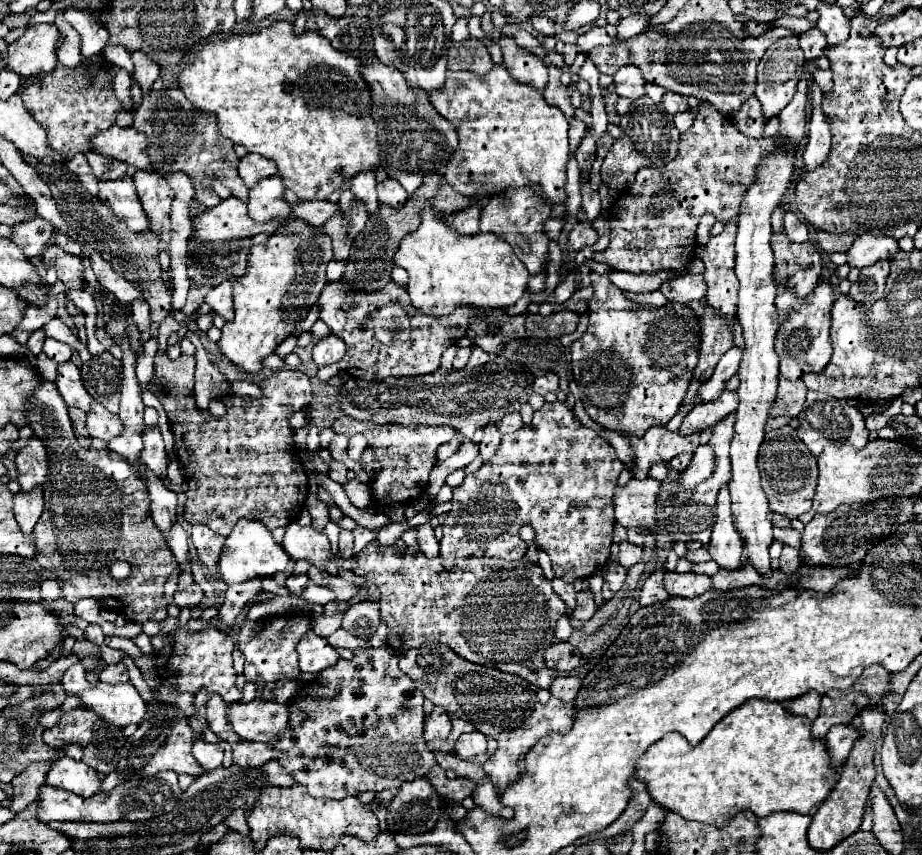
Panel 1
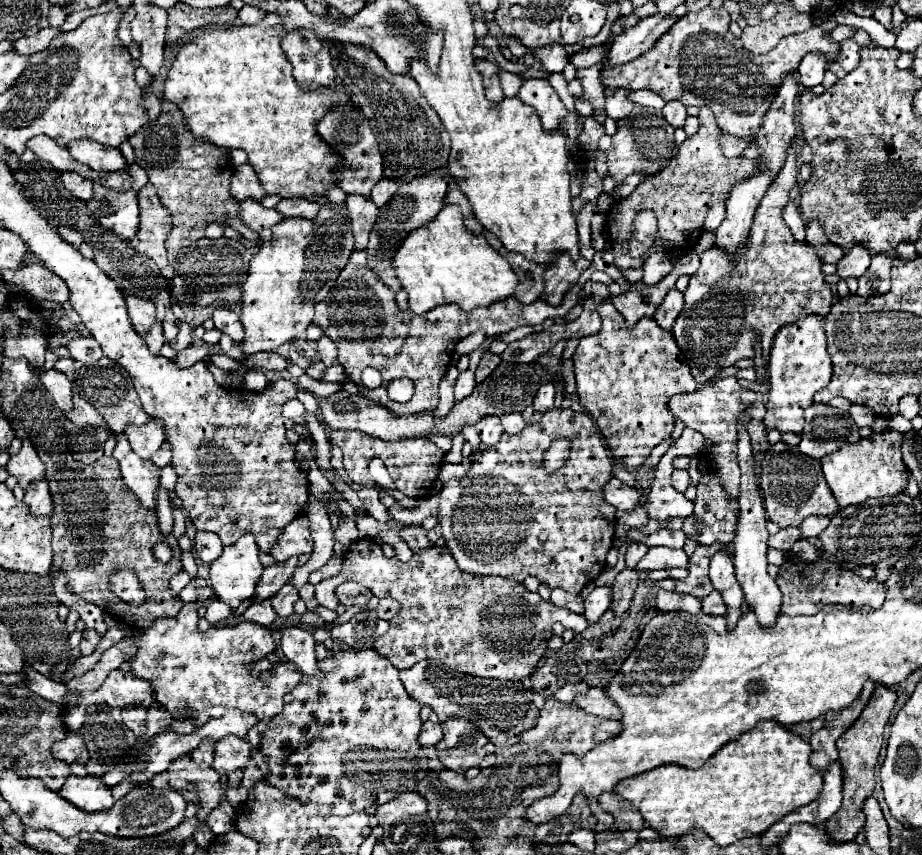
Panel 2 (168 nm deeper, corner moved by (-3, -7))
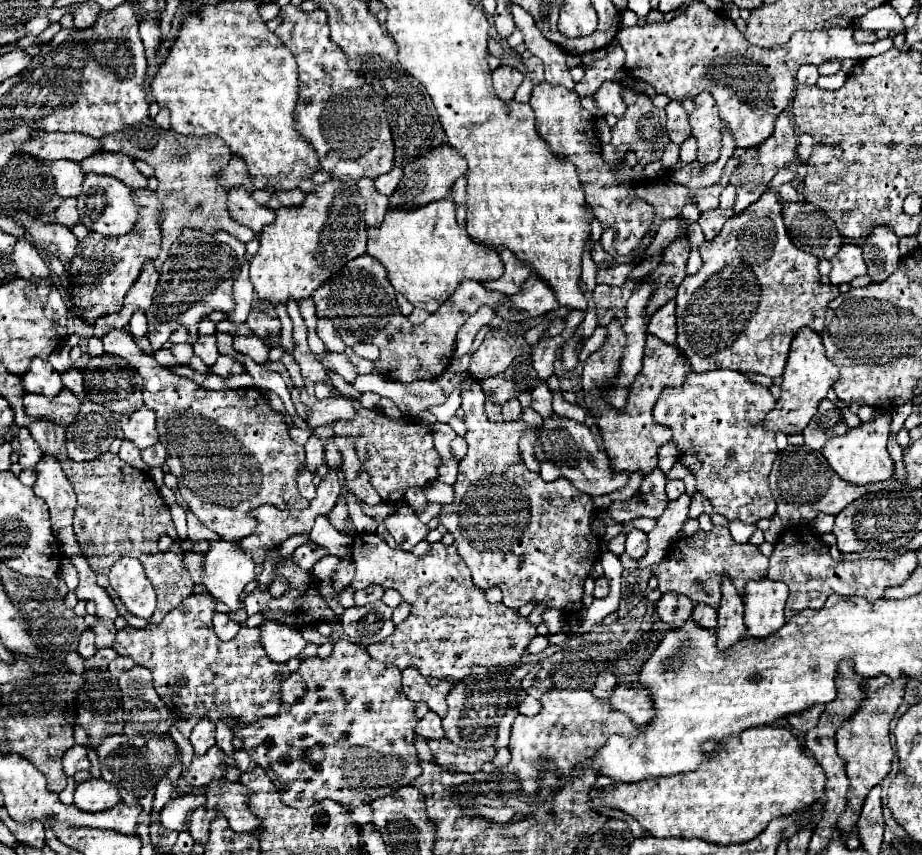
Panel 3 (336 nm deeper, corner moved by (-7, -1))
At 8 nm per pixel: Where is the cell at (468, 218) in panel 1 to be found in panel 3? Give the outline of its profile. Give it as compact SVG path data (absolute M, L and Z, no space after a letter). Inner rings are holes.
M464 176L454 182L454 188L452 188L450 196L456 204L464 204L464 198L466 198L466 178Z

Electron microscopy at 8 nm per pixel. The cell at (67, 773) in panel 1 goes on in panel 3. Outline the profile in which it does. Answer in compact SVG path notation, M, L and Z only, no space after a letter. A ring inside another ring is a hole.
M86 780L76 786L74 806L84 812L102 812L120 802L120 794L116 786L100 780Z

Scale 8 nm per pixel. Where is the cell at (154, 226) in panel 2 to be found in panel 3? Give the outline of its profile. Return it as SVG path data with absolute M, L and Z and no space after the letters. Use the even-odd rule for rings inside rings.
M146 188L146 190L134 190L134 198L138 206L138 222L128 234L116 238L114 244L114 238L104 238L92 232L84 240L80 240L80 254L76 254L76 258L72 258L68 266L64 266L66 274L70 276L70 292L68 292L70 306L76 310L76 316L88 324L94 324L100 316L106 316L110 312L120 312L124 296L140 276L144 262L154 260L160 252L162 232L158 228L160 220L158 194Z

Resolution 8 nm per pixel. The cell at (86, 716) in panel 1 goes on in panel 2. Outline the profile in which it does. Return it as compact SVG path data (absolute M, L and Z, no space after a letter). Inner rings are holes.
M66 732L66 738L58 744L52 744L52 754L58 760L64 760L68 764L72 762L80 762L86 764L88 762L88 750L84 744L84 736L80 732Z

